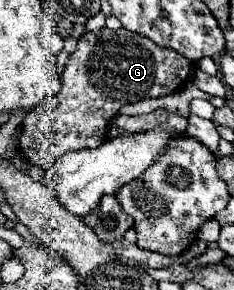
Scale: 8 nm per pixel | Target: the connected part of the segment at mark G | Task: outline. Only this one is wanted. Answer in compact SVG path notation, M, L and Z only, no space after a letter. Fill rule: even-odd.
M102 28L98 32L86 32L80 36L76 52L66 62L62 90L44 104L38 104L24 118L20 148L30 164L42 170L50 168L50 164L66 152L96 148L106 138L106 124L122 106L176 92L190 80L194 70L196 64L186 56L136 36L130 30Z

